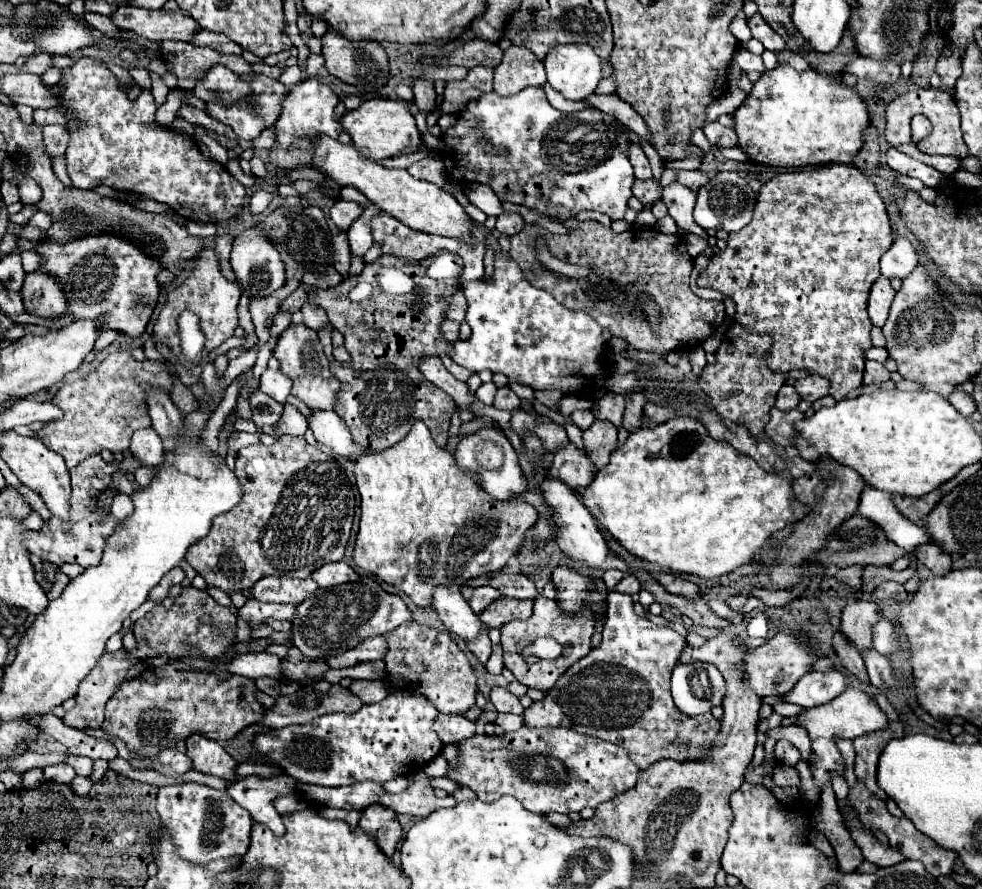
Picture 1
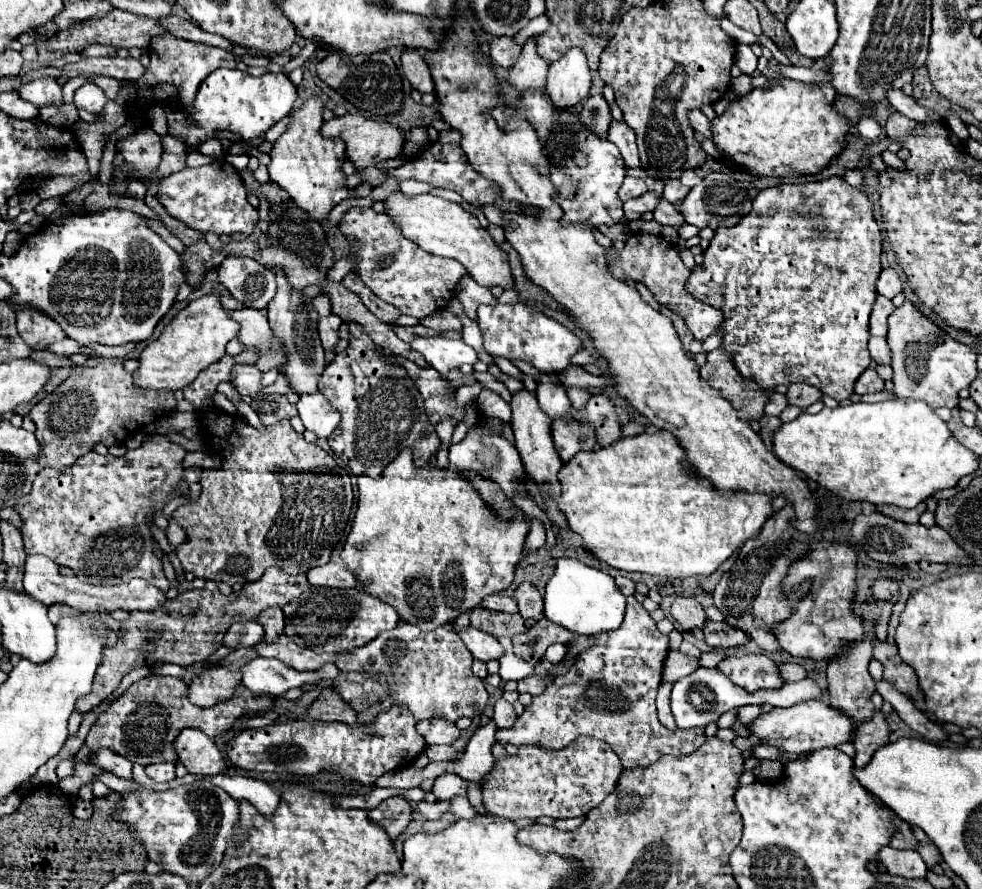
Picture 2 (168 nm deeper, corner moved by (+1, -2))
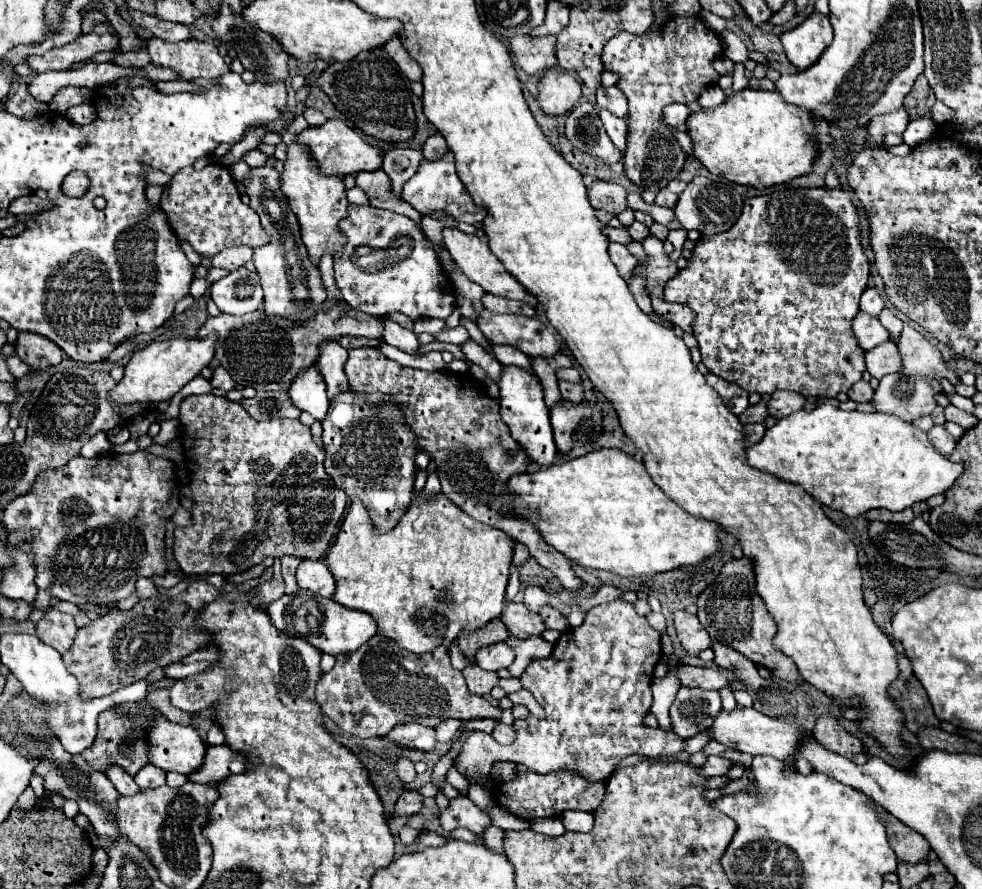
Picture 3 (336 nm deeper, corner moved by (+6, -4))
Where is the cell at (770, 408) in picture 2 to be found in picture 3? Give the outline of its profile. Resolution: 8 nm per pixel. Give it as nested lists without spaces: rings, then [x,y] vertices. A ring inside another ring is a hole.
[[[760,401],[756,405],[750,405],[742,415],[738,415],[742,425],[746,425],[746,423],[762,423],[766,417],[768,417],[768,409],[766,409],[764,401]]]

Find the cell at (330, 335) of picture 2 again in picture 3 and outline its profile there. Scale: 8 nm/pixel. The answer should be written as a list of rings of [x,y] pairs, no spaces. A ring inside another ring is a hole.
[[[324,343],[320,349],[320,357],[318,357],[316,365],[328,385],[328,399],[330,401],[338,393],[348,391],[348,379],[342,369],[346,359],[348,359],[348,351],[340,343]]]

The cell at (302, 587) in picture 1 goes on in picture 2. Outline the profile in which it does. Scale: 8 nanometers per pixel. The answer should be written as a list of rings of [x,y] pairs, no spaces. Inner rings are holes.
[[[267,569],[259,581],[247,583],[243,591],[221,595],[217,583],[207,581],[205,589],[191,589],[179,593],[175,599],[167,601],[165,607],[155,611],[133,611],[127,621],[121,623],[121,635],[115,647],[105,649],[103,661],[95,673],[93,691],[75,703],[75,711],[87,713],[103,699],[107,699],[121,679],[139,665],[151,665],[155,661],[177,663],[177,665],[193,665],[199,661],[209,659],[221,645],[227,629],[235,621],[249,621],[257,619],[257,615],[269,607],[285,607],[293,599],[301,597],[309,589],[309,581],[305,573],[299,575],[285,575],[279,569]]]

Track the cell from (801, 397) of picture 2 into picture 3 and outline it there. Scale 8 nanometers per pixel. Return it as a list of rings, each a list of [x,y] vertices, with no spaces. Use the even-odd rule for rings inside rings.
[[[774,391],[770,401],[768,401],[768,415],[782,419],[788,417],[794,411],[800,411],[804,407],[806,399],[800,393],[792,393],[792,391]]]

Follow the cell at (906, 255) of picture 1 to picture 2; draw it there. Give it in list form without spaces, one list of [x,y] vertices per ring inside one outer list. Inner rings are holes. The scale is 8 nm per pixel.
[[[885,267],[877,281],[877,293],[887,299],[893,299],[897,293],[903,291],[903,277],[895,267]]]

